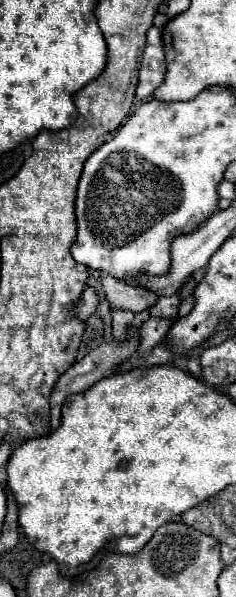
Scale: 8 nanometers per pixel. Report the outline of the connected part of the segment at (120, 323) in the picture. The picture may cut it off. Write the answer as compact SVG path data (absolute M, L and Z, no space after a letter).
M115 308L115 310L111 312L111 316L113 316L113 336L115 336L117 340L123 340L123 336L125 336L125 330L127 330L129 322L133 322L133 316L135 316L135 312L129 312L129 310L119 310L119 308Z

